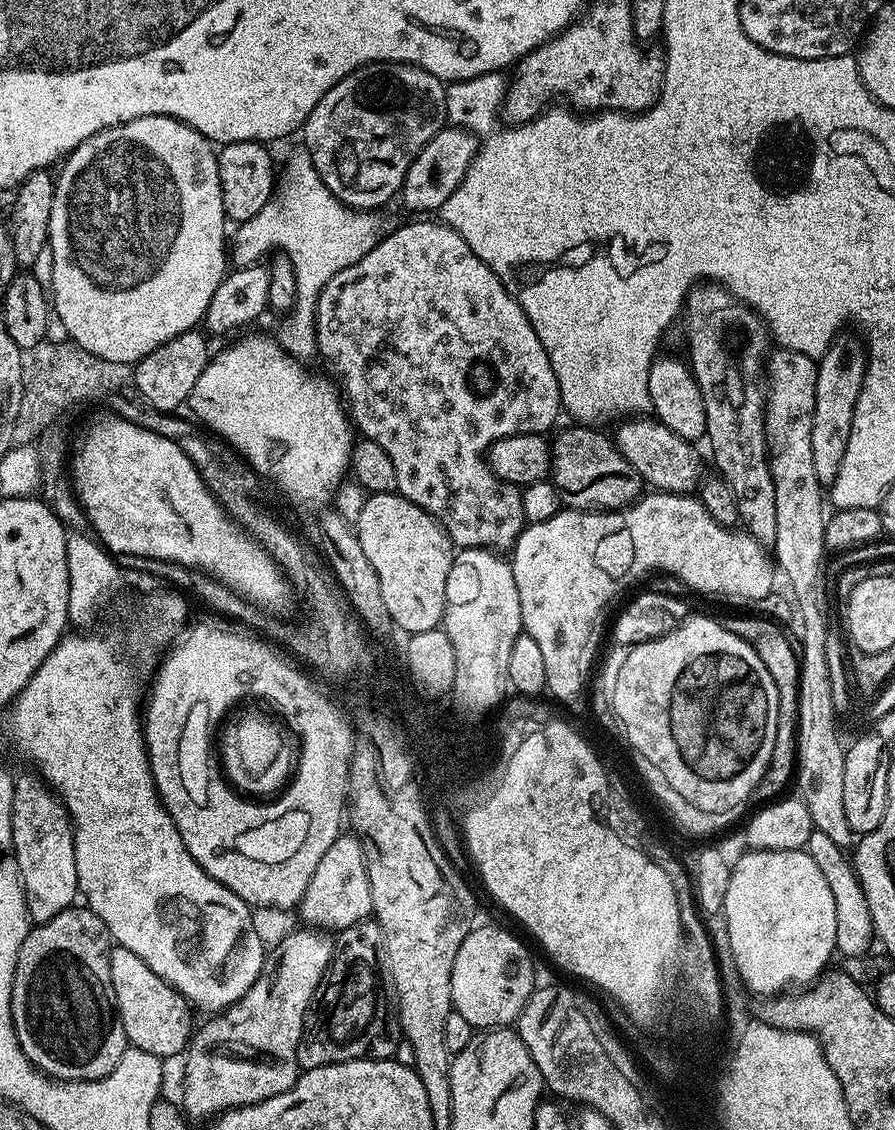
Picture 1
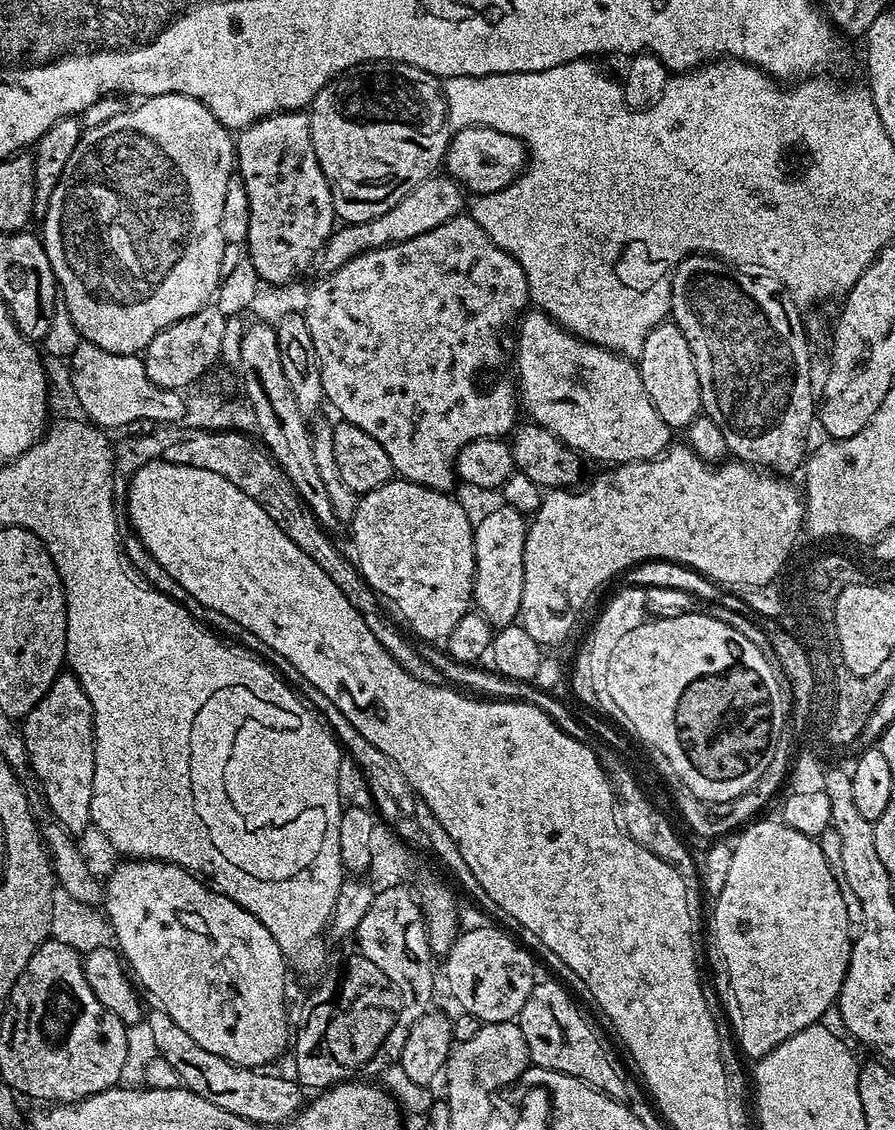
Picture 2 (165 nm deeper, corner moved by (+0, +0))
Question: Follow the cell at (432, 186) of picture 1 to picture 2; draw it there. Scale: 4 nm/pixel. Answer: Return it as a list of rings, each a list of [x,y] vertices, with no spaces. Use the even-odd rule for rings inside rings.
[[[473,126],[471,128],[458,128],[451,133],[448,142],[448,154],[446,157],[447,175],[456,181],[463,189],[472,191],[476,196],[494,194],[516,181],[517,176],[526,167],[526,149],[524,143],[510,134],[502,134],[502,130]]]

